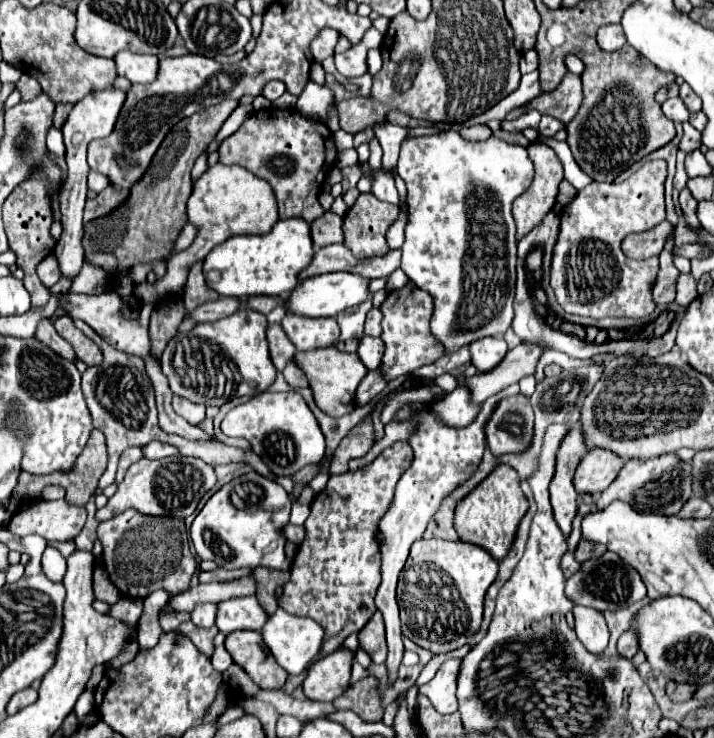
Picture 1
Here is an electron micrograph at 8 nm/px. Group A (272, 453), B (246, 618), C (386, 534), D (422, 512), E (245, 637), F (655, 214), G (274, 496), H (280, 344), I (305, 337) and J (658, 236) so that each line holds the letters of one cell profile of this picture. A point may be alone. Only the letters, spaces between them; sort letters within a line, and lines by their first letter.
A
B
C D
E
F
G
H
I
J

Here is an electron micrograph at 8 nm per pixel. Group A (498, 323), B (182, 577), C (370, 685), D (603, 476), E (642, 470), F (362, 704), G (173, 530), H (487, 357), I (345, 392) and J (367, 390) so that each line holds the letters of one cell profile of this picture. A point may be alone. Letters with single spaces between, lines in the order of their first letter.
A
B G
C F
D
E
H
I
J

